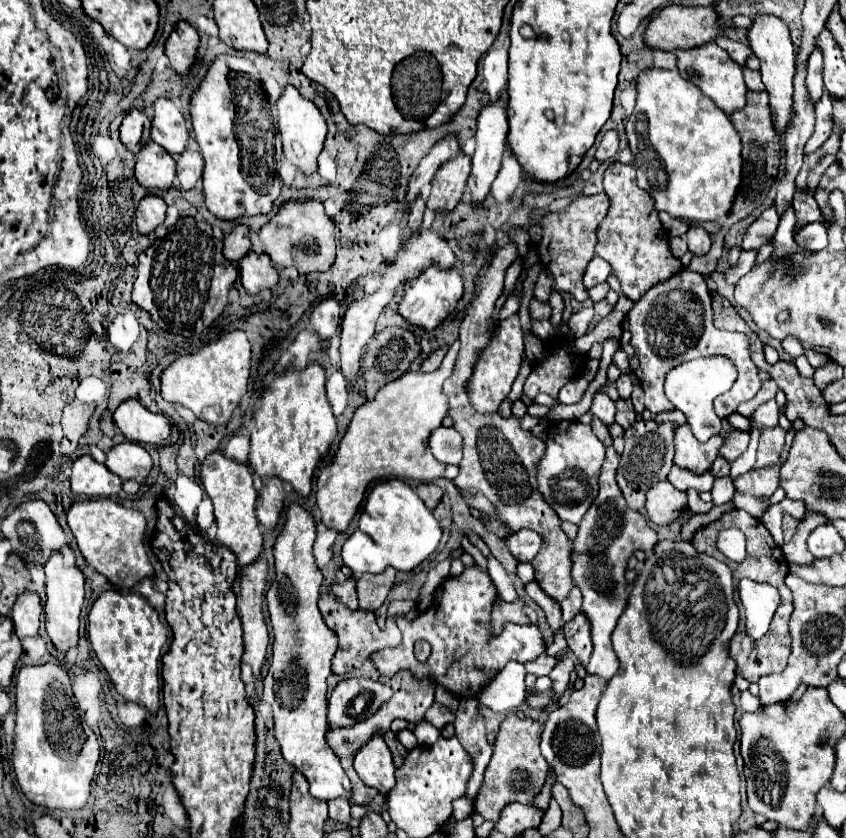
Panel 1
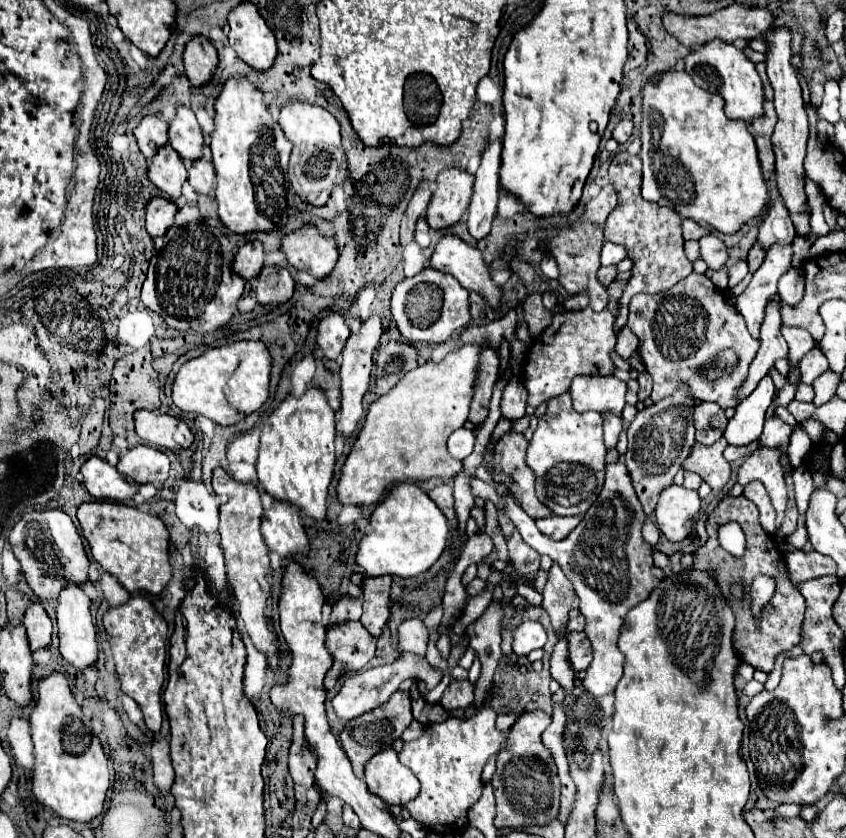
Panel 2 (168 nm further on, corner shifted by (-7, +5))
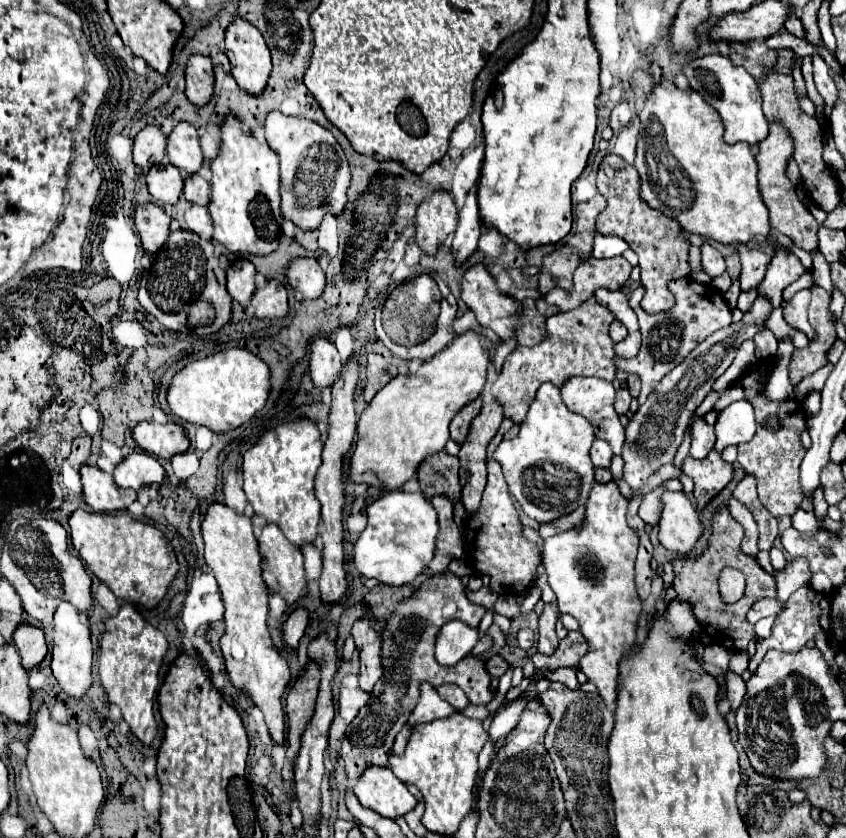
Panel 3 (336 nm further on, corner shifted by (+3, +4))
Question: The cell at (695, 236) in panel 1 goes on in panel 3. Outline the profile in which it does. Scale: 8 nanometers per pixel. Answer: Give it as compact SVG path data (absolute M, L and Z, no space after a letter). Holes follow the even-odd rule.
M704 242L700 250L702 250L702 270L708 276L712 276L712 278L720 276L726 270L726 264L724 264L722 254L712 244L708 244L708 242Z

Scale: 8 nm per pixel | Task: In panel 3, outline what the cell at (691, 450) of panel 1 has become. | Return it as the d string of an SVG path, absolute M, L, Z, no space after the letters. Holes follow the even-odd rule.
M712 448L704 460L686 456L682 472L694 480L694 498L700 508L732 480L732 464L724 462L716 448Z

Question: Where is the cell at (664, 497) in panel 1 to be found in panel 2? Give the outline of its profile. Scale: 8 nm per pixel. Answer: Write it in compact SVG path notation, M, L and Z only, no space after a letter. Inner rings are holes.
M670 485L662 491L656 505L658 529L668 541L684 541L692 533L692 521L700 511L700 497L680 485Z

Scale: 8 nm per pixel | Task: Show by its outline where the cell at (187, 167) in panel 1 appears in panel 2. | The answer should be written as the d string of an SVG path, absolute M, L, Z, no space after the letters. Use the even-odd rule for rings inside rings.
M198 159L198 163L192 163L192 167L188 169L188 183L194 187L196 193L210 195L216 185L212 163L208 163L206 159Z

